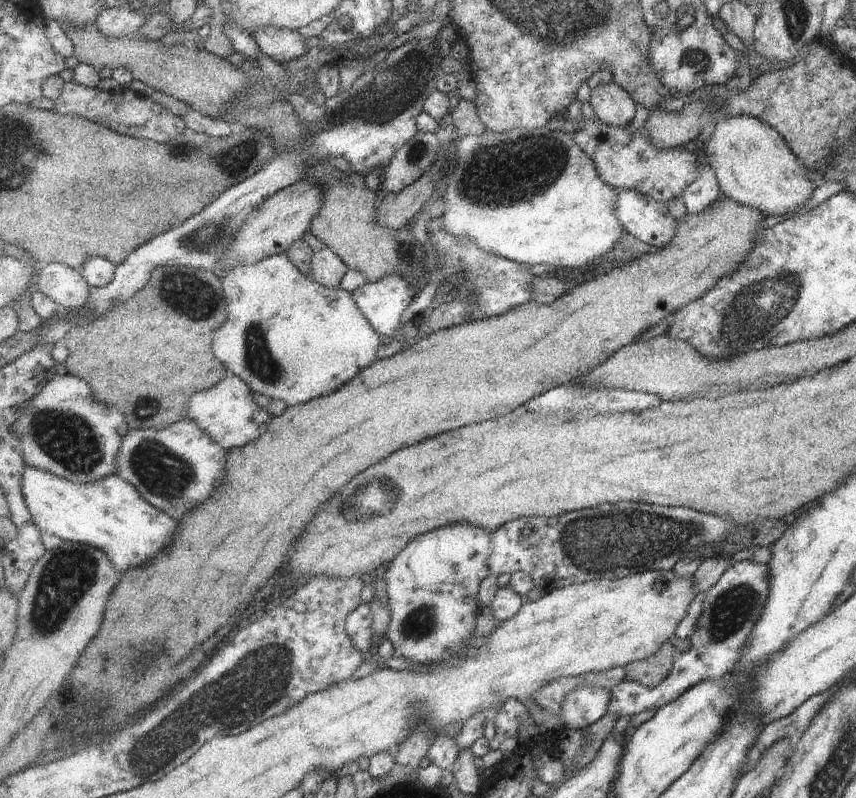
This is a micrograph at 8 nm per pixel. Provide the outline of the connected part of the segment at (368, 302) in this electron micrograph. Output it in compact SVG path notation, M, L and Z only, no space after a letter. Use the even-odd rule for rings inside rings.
M387 275L375 282L366 281L358 289L352 291L355 302L360 306L361 312L372 323L372 327L380 336L393 336L401 332L401 316L405 308L411 304L411 300L417 296L417 293L427 286L427 280L420 283L411 281L403 275ZM396 332L396 333L395 333Z

